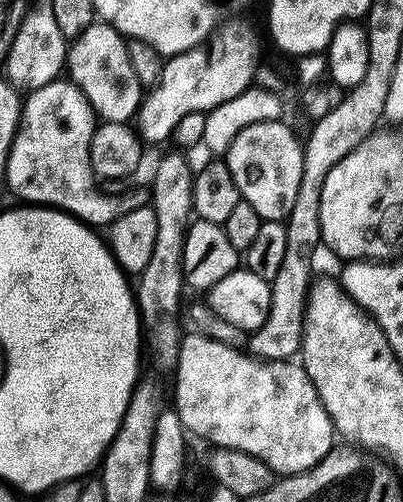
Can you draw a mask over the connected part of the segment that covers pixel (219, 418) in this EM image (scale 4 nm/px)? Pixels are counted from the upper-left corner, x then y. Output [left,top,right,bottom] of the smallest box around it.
[175,336,335,475]

